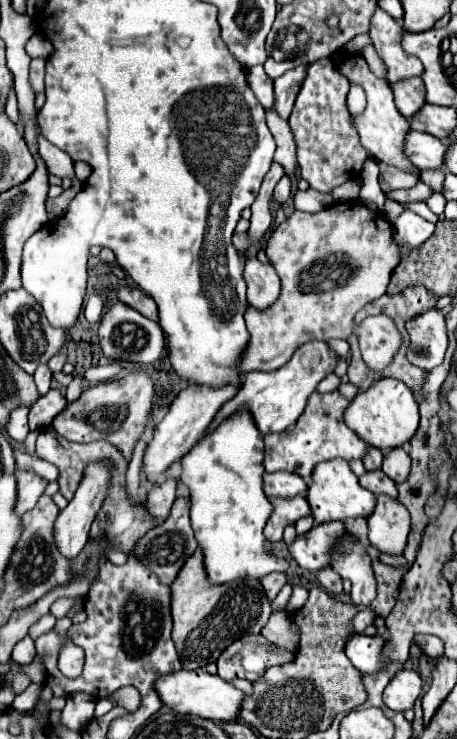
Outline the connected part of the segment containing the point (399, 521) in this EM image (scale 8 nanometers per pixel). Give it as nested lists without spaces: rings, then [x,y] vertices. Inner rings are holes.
[[[377,498],[375,512],[369,516],[369,542],[383,554],[401,556],[409,534],[409,512],[399,500]]]

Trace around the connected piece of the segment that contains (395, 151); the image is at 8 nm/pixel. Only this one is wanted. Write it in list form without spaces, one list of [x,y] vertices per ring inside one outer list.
[[[339,52],[341,60],[337,62],[337,70],[347,76],[349,82],[355,82],[359,86],[363,86],[363,90],[367,92],[367,108],[361,116],[353,118],[353,124],[357,126],[361,144],[367,148],[367,152],[377,158],[379,162],[385,162],[389,166],[395,166],[403,172],[415,172],[419,174],[419,170],[409,162],[409,158],[405,156],[405,136],[411,130],[409,122],[399,114],[395,102],[393,102],[393,92],[389,88],[389,84],[385,80],[379,80],[367,66],[367,62],[363,60],[363,56],[357,54],[349,54],[349,52]]]

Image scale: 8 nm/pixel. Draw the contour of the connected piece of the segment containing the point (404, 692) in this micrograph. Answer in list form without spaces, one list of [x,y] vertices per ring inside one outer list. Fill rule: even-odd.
[[[403,668],[391,678],[389,686],[385,688],[383,702],[395,712],[405,712],[405,710],[413,708],[415,700],[421,694],[421,688],[423,688],[423,680],[421,680],[419,672]]]

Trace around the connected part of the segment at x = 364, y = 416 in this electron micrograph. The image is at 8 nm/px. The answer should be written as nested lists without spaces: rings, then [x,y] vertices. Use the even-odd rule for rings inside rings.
[[[383,378],[375,382],[367,392],[359,392],[345,412],[345,424],[369,446],[379,450],[391,450],[407,444],[419,426],[419,406],[411,390],[393,378]]]

